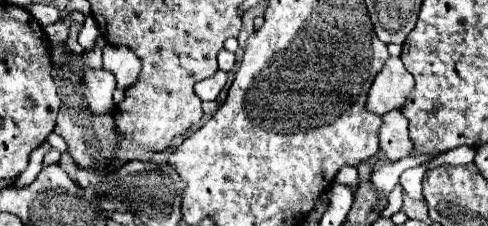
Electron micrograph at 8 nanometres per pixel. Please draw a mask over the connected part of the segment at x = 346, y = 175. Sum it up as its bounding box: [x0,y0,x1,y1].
[334,166,358,190]

